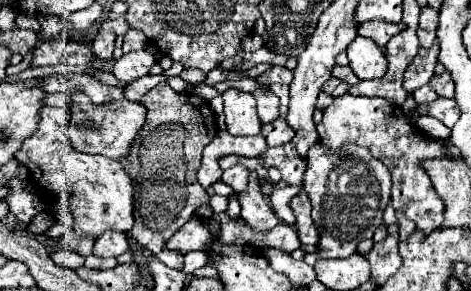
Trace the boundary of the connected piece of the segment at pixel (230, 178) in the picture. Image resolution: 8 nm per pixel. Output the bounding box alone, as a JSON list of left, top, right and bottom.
[222,165,250,191]

